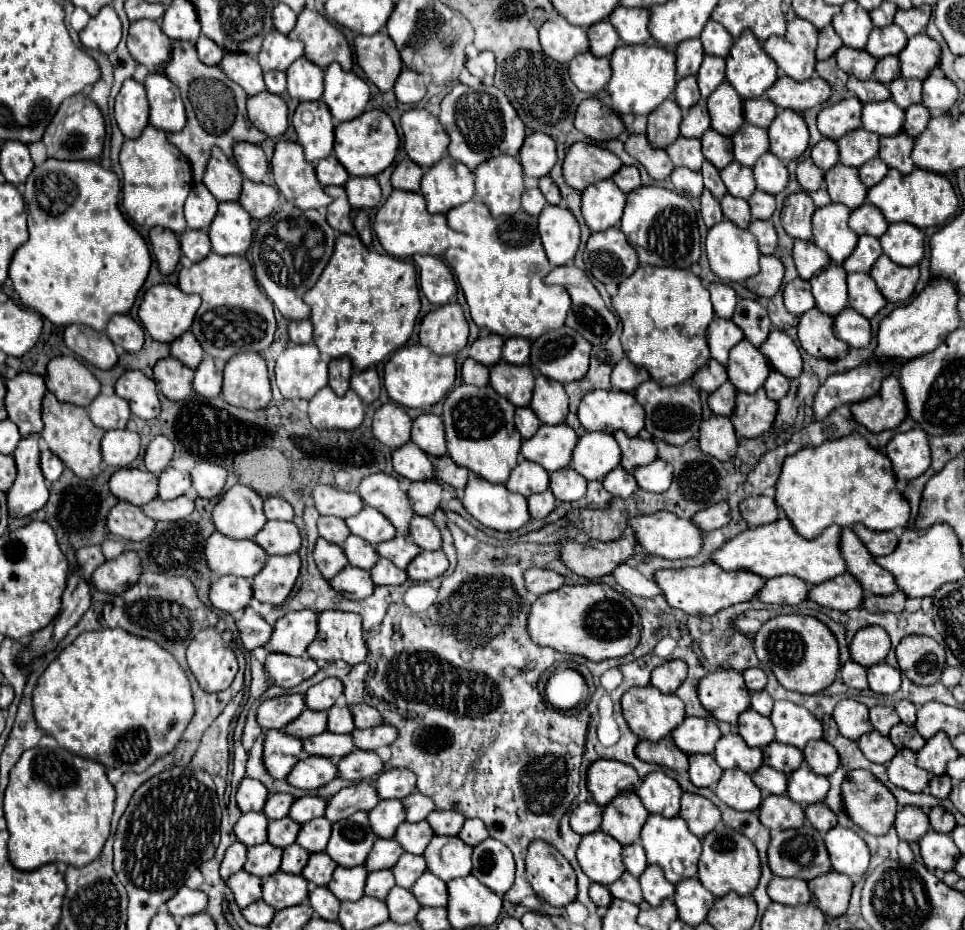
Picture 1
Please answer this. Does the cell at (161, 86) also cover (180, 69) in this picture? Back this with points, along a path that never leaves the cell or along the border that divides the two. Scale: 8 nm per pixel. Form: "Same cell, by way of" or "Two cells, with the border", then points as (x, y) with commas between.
Two cells, with the border (164, 73), (166, 73), (166, 76), (180, 89), (181, 97), (185, 106), (187, 116), (186, 127), (184, 128), (184, 130), (176, 133), (168, 133)

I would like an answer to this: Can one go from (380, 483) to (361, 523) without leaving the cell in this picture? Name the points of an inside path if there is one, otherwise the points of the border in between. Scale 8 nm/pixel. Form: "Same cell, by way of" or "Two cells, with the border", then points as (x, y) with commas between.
Two cells, with the border (365, 505), (380, 510), (392, 523), (392, 526), (396, 528), (397, 533)

